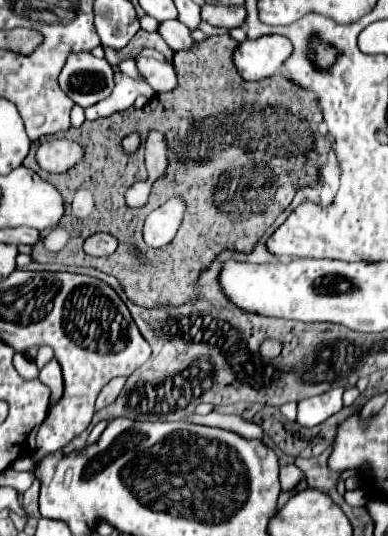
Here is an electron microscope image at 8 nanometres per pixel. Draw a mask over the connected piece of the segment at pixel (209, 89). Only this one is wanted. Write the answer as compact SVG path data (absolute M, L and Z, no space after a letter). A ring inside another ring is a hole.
M213 35L205 41L197 41L193 49L189 51L177 51L173 55L173 67L177 75L177 89L173 93L157 93L153 99L141 107L129 107L125 111L113 113L109 117L97 119L97 121L85 121L81 127L71 127L61 137L77 141L85 149L85 157L81 163L77 163L73 169L69 169L63 175L43 175L45 181L55 185L63 199L65 199L65 215L59 221L61 227L65 227L71 235L65 249L59 253L47 253L43 249L43 239L37 241L37 245L31 251L31 259L39 263L63 263L63 265L83 265L83 267L95 267L103 273L111 273L119 279L125 295L141 307L163 307L163 305L183 305L187 299L193 297L193 283L197 281L197 275L203 267L207 267L209 261L213 261L223 249L237 249L237 251L251 251L253 245L263 237L267 227L277 219L277 215L291 203L295 191L313 181L319 175L321 163L327 159L327 153L331 151L329 141L323 141L313 131L313 113L317 109L317 101L309 91L299 89L293 85L285 75L273 75L269 79L247 83L239 77L231 53L237 45L235 39L229 35ZM149 131L161 131L167 141L169 151L169 165L165 173L153 183L151 195L147 205L143 207L127 207L125 199L121 197L121 189L129 189L135 181L145 181L145 149L139 147L135 155L127 155L121 147L123 137L131 133L139 133L141 141L145 143L145 137ZM79 187L91 189L95 197L95 211L85 217L77 219L71 215L71 197ZM181 197L187 205L183 221L179 225L179 231L175 239L159 249L147 247L143 241L143 221L149 215L149 211L161 207L167 199ZM105 231L119 239L119 247L109 257L89 257L83 253L83 241L89 237L89 233ZM137 249L139 255L131 255L131 251Z

